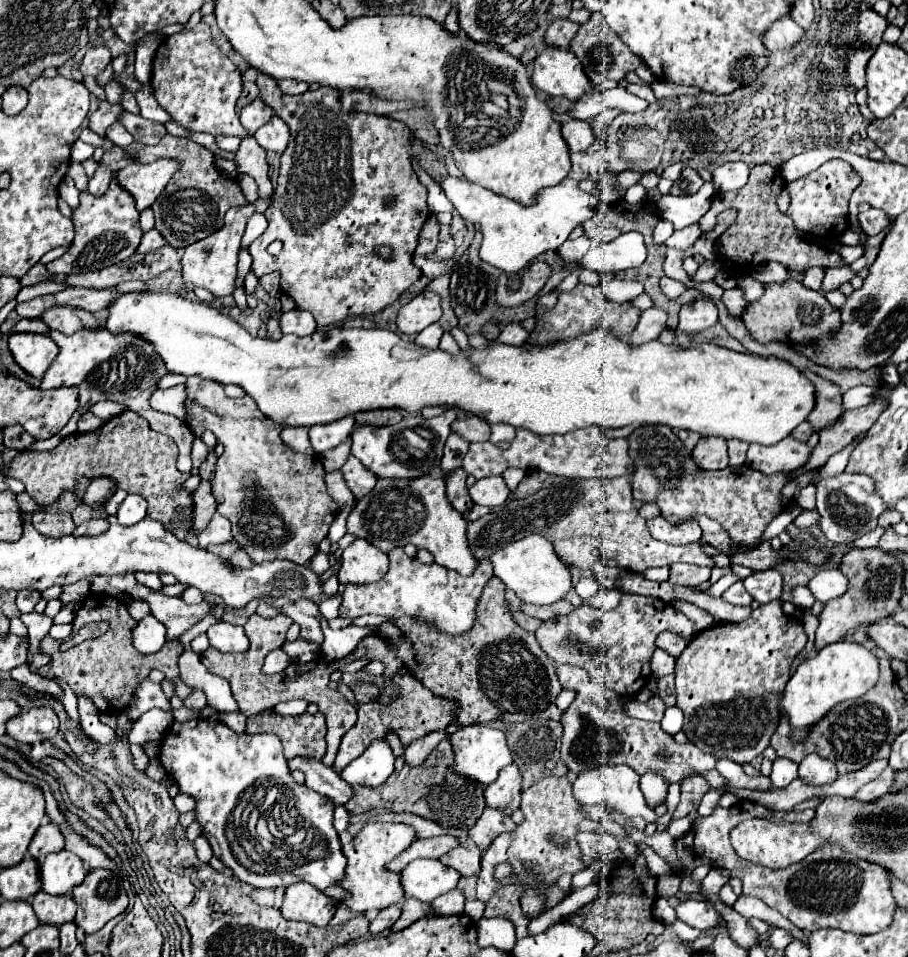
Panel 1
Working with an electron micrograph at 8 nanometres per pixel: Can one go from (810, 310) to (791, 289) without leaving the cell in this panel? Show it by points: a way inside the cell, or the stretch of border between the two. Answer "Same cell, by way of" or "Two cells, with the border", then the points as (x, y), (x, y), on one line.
Same cell, by way of (804, 297)

